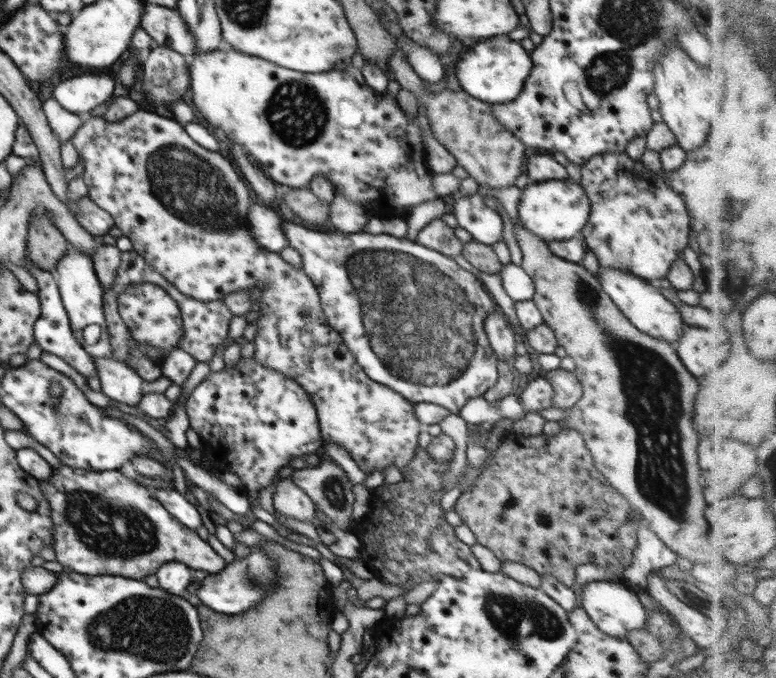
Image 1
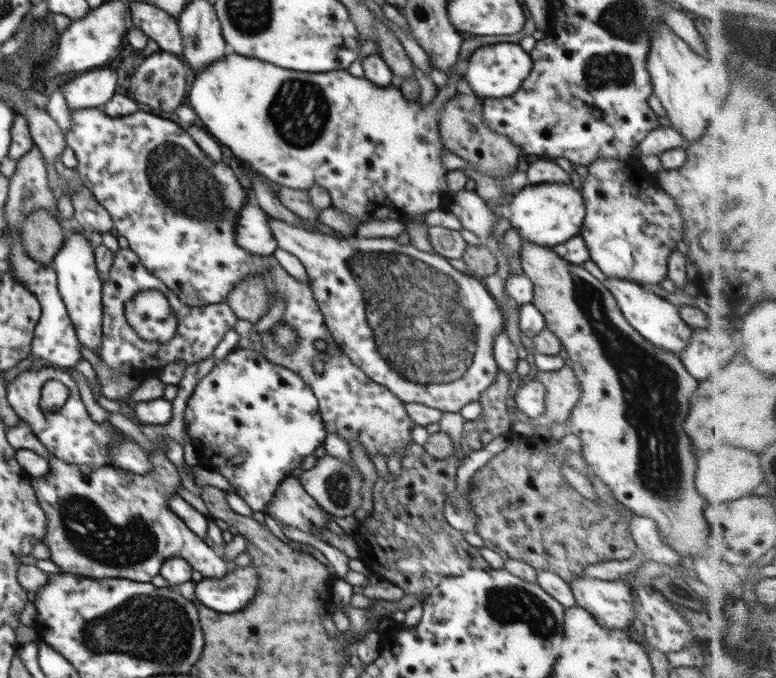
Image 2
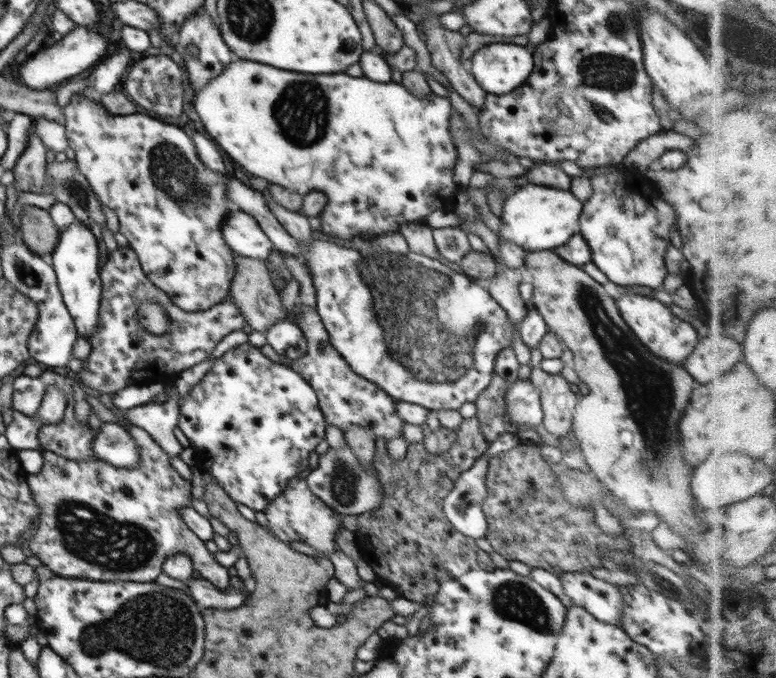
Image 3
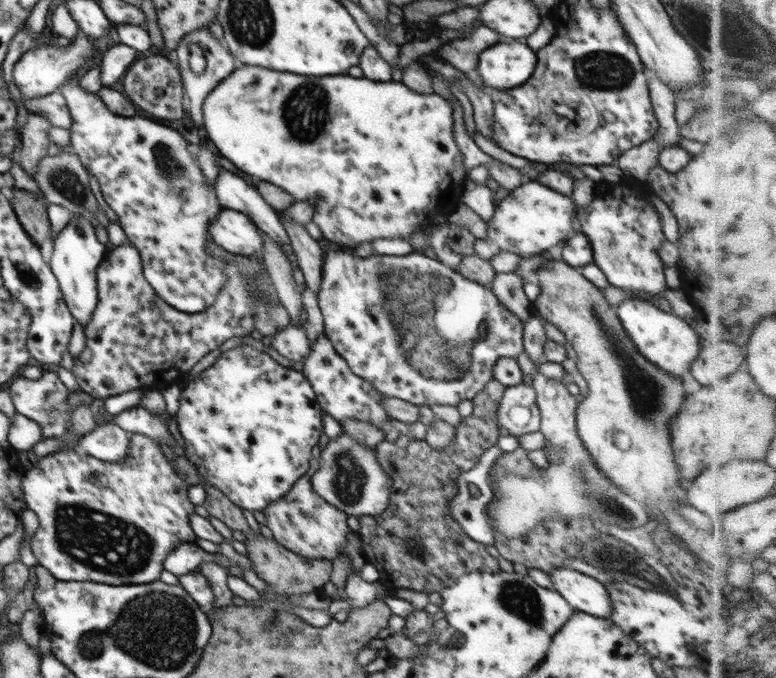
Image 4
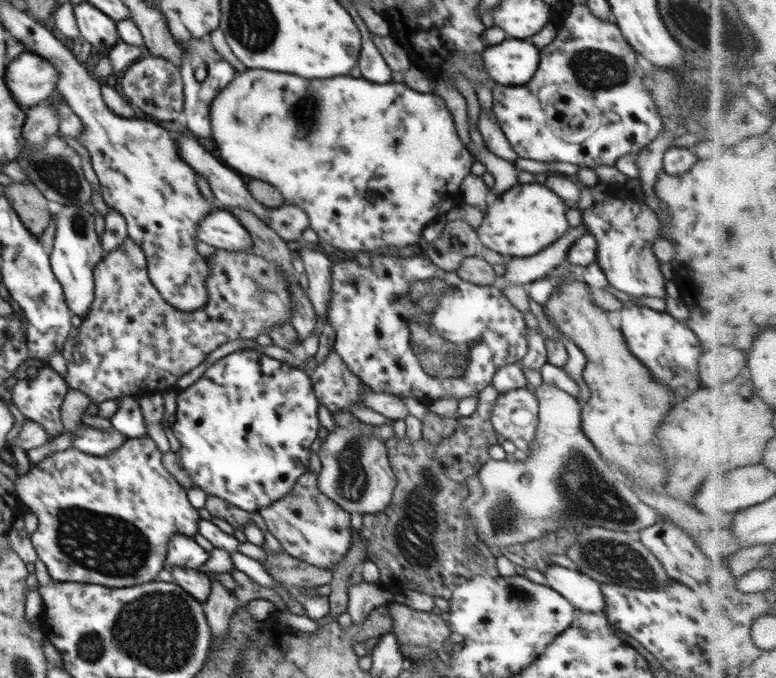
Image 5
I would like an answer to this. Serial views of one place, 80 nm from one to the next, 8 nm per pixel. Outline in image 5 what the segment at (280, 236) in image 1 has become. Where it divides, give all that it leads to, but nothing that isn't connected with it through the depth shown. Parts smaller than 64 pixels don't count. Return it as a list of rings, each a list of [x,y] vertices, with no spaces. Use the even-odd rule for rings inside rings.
[[[213,210],[197,226],[197,240],[227,251],[254,248],[253,237],[230,211]]]

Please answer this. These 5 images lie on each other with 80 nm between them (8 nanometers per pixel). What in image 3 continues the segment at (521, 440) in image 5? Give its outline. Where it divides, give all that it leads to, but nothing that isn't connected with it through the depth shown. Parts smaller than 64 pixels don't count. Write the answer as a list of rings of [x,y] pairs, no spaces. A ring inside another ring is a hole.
[[[528,380],[511,383],[505,394],[507,420],[516,426],[539,426],[543,421],[540,393]]]

